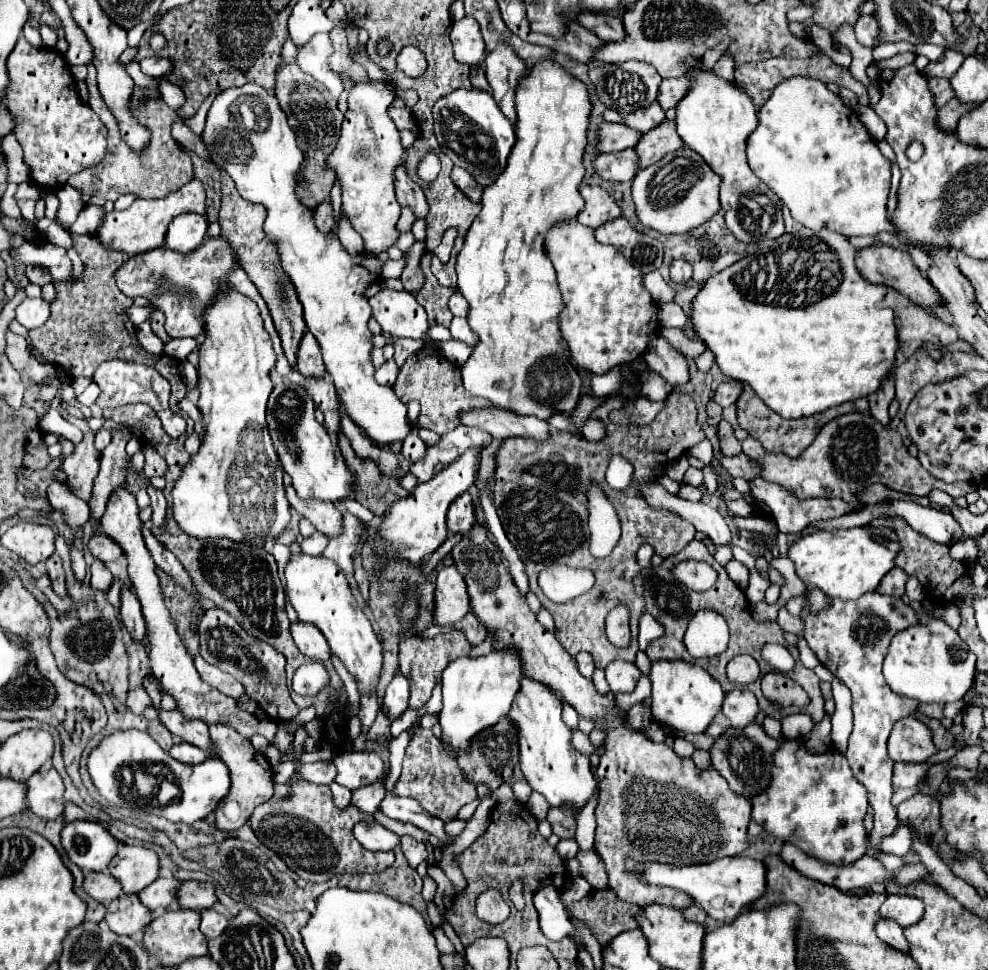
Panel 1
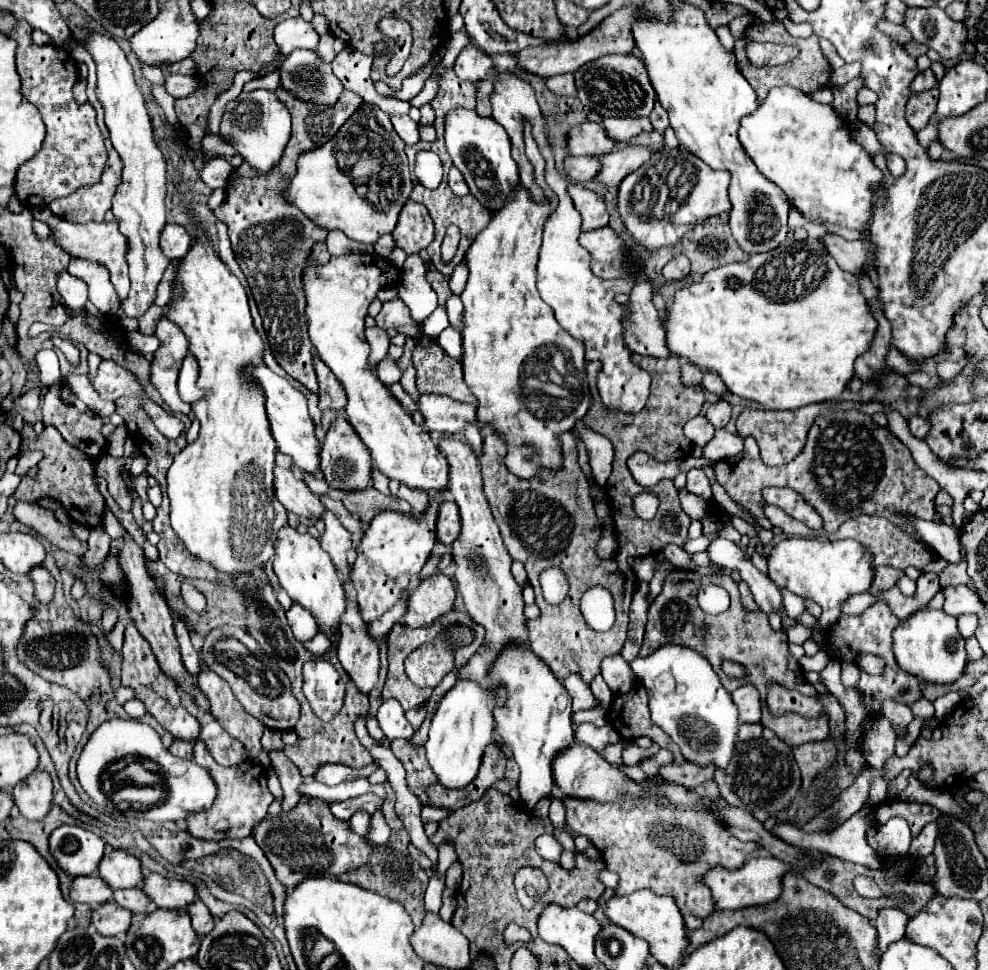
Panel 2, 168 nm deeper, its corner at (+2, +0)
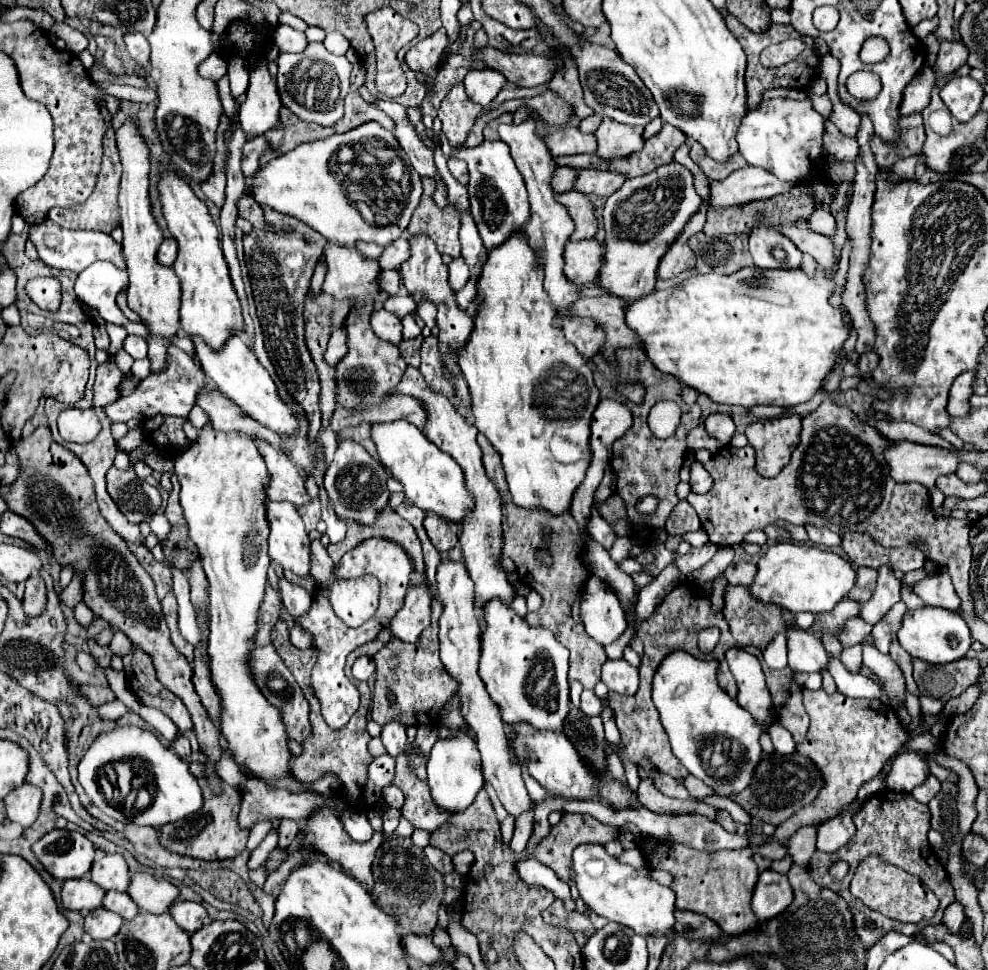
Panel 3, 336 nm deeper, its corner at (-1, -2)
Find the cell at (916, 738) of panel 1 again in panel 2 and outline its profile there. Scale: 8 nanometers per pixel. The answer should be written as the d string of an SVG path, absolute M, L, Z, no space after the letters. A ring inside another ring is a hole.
M892 701L884 703L884 717L890 719L894 731L906 729L908 723L912 723L912 719L914 719L914 715L912 715L912 711L910 711L908 705L896 705Z

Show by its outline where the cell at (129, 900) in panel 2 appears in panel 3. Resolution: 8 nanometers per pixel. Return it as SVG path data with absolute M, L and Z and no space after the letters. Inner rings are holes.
M107 891L105 897L103 897L103 907L121 915L123 919L133 919L139 913L133 899L127 897L125 893L119 893L119 891Z

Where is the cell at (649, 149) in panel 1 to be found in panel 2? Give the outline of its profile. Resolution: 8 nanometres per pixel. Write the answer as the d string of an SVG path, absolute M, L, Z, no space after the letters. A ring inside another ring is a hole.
M628 145L622 151L614 151L602 157L602 171L598 173L596 181L602 185L620 185L620 181L644 165L654 151L646 145Z

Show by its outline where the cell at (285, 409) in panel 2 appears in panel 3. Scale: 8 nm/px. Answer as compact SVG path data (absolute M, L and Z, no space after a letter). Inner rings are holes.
M233 333L219 351L211 349L201 337L193 337L193 345L195 345L195 357L197 357L201 369L227 399L231 399L235 405L245 409L247 415L253 417L255 421L259 421L279 433L289 433L289 435L297 433L297 425L299 425L297 417L289 411L289 405L285 405L279 399L279 395L275 393L275 383L271 381L269 373L257 361L257 357L245 345L245 341L239 333Z

